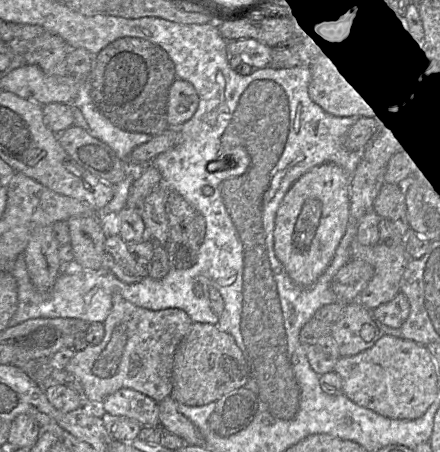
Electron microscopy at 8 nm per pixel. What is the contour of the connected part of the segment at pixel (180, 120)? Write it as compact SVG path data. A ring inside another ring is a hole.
M175 79L169 89L167 121L170 127L180 127L196 112L199 96L194 86L181 79Z

